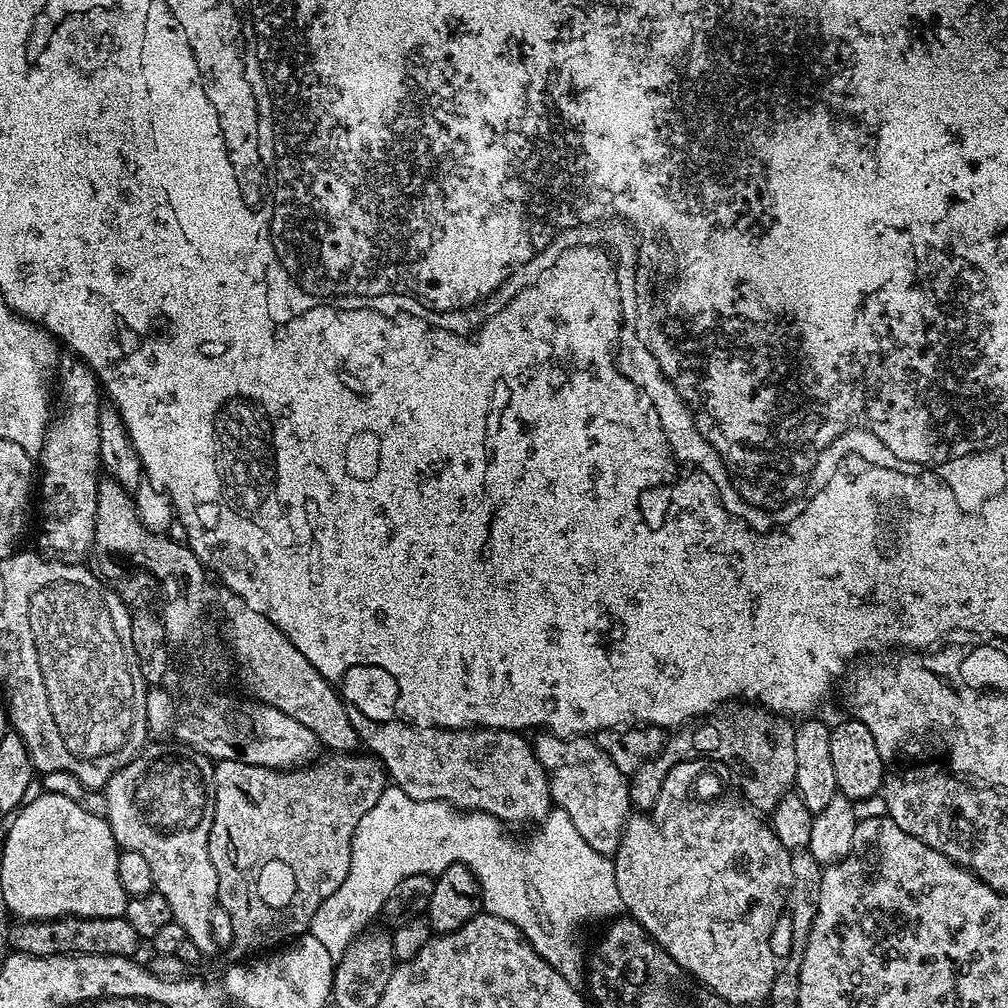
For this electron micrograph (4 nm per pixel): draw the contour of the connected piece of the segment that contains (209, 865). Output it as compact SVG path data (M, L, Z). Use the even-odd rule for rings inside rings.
M187 746L175 747L168 756L141 754L112 775L102 789L108 807L106 819L121 849L146 858L150 874L154 874L153 889L170 902L173 921L182 926L186 939L198 946L201 957L208 958L218 952L211 930L212 912L218 908L218 874L208 849L216 801L212 786L214 764L209 757Z

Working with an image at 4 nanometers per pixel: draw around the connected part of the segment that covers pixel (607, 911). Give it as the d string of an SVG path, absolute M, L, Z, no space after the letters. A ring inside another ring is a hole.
M395 786L385 787L382 798L378 798L378 802L374 802L374 806L370 810L366 810L366 814L362 814L362 822L358 822L358 830L354 830L352 853L350 854L350 874L346 874L346 882L342 882L342 886L338 886L338 890L334 890L334 894L330 894L330 898L326 898L326 902L322 902L322 906L318 906L310 925L311 936L318 938L318 942L322 942L322 946L326 946L326 950L331 956L338 958L342 954L346 954L346 946L350 946L352 939L360 932L365 931L375 921L372 920L375 916L379 917L383 913L386 898L390 898L390 893L394 891L394 886L398 886L398 882L402 882L402 878L410 878L414 874L426 874L435 878L450 866L464 864L471 869L476 879L480 881L480 902L483 911L489 916L497 916L506 922L510 922L523 934L528 945L543 960L550 962L550 966L554 966L554 970L558 970L562 974L562 978L566 978L566 982L577 986L583 985L586 980L586 948L583 948L576 941L576 931L579 930L580 924L586 923L587 920L604 920L603 922L608 922L619 917L625 911L622 894L618 894L618 882L614 878L612 860L598 854L598 850L594 850L594 846L590 846L590 842L586 842L586 838L582 838L582 834L578 834L574 822L570 822L568 815L557 807L553 807L552 811L548 813L547 818L542 821L542 826L529 831L532 833L525 840L516 841L507 831L511 832L498 818L494 818L485 812L469 812L441 800L415 800L410 798L410 794L406 794L401 788Z

